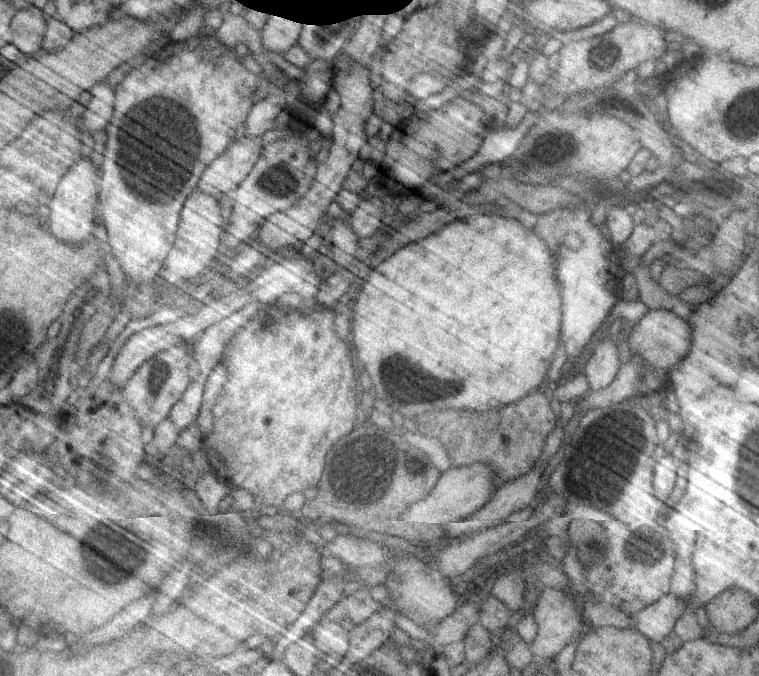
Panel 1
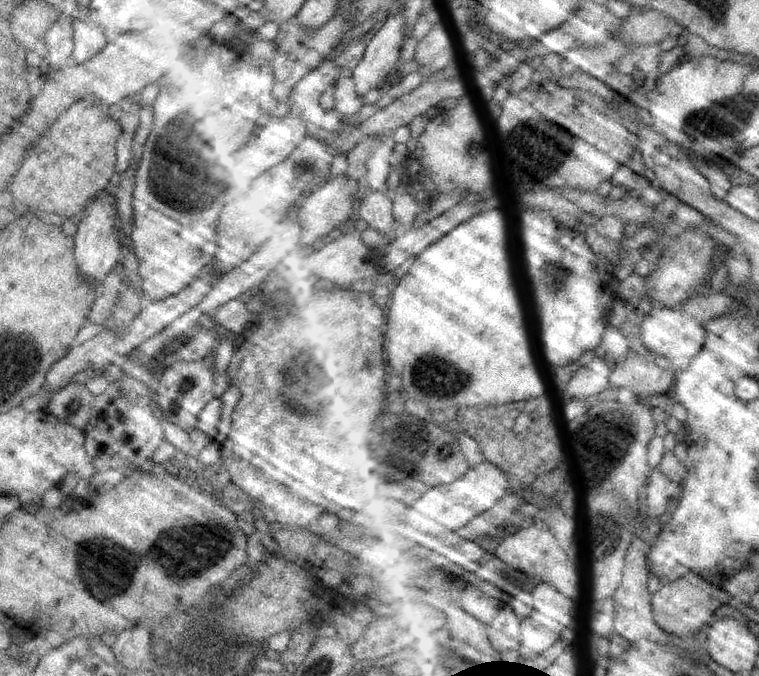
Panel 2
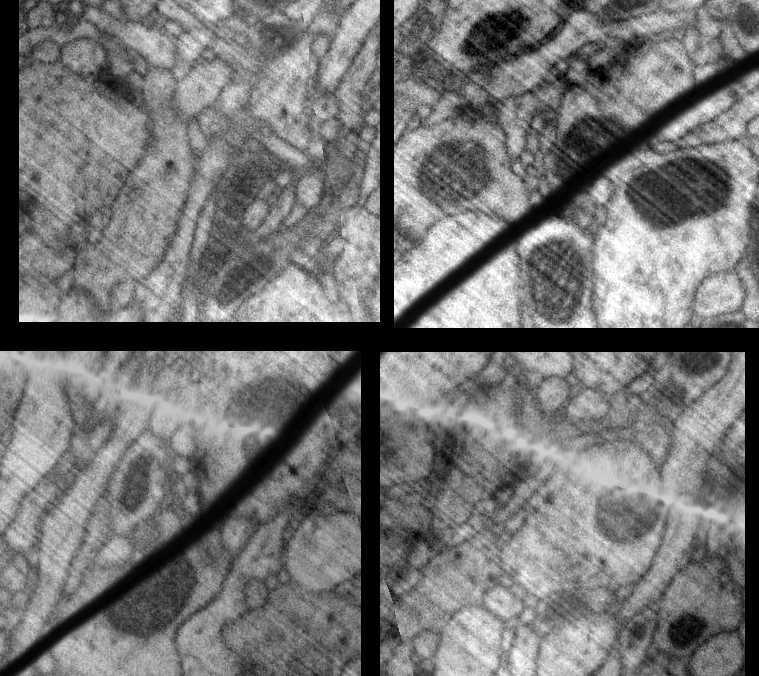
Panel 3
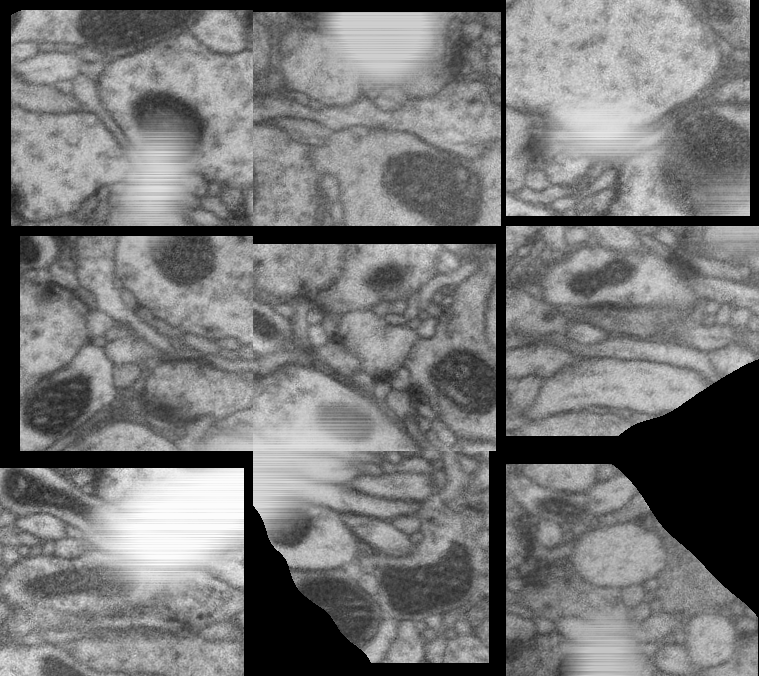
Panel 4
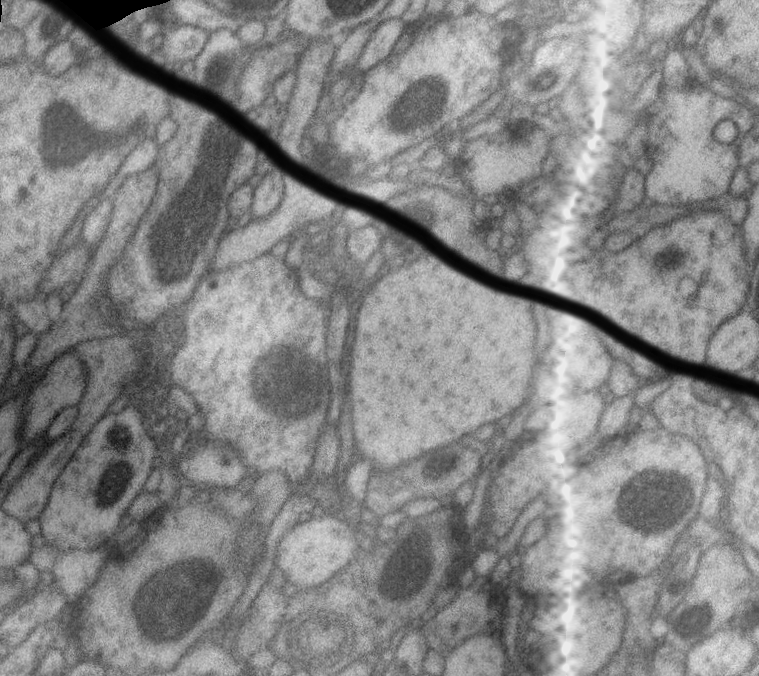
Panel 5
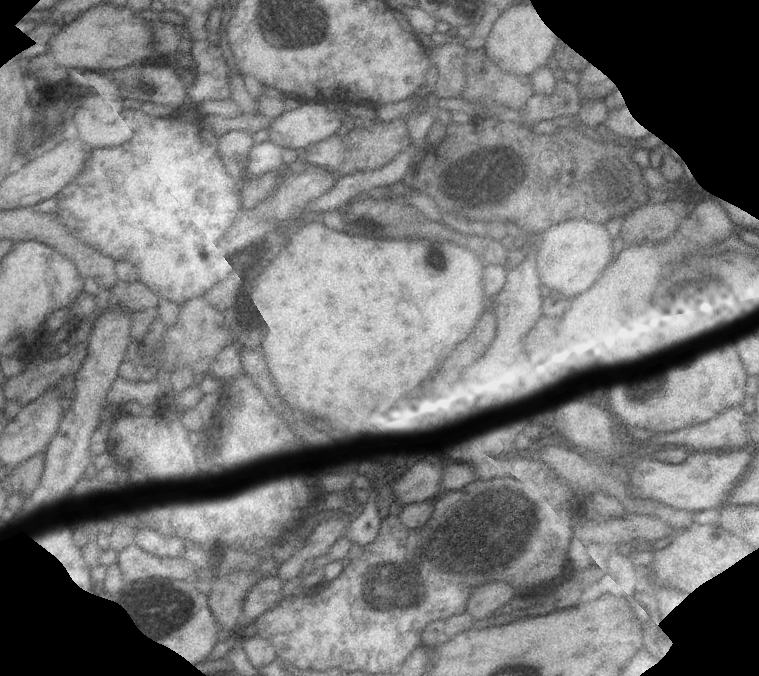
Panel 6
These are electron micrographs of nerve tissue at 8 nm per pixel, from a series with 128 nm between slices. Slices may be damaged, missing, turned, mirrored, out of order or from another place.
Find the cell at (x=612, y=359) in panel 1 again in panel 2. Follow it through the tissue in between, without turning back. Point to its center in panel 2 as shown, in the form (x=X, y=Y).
(x=591, y=380)

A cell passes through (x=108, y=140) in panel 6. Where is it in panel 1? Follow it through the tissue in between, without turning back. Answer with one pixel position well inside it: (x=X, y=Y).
(x=662, y=338)

